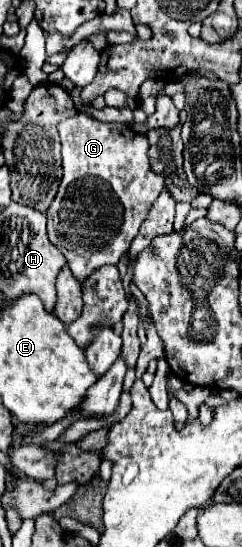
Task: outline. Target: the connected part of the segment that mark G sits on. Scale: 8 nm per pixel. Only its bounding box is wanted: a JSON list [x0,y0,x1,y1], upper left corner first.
[47,111,163,283]

